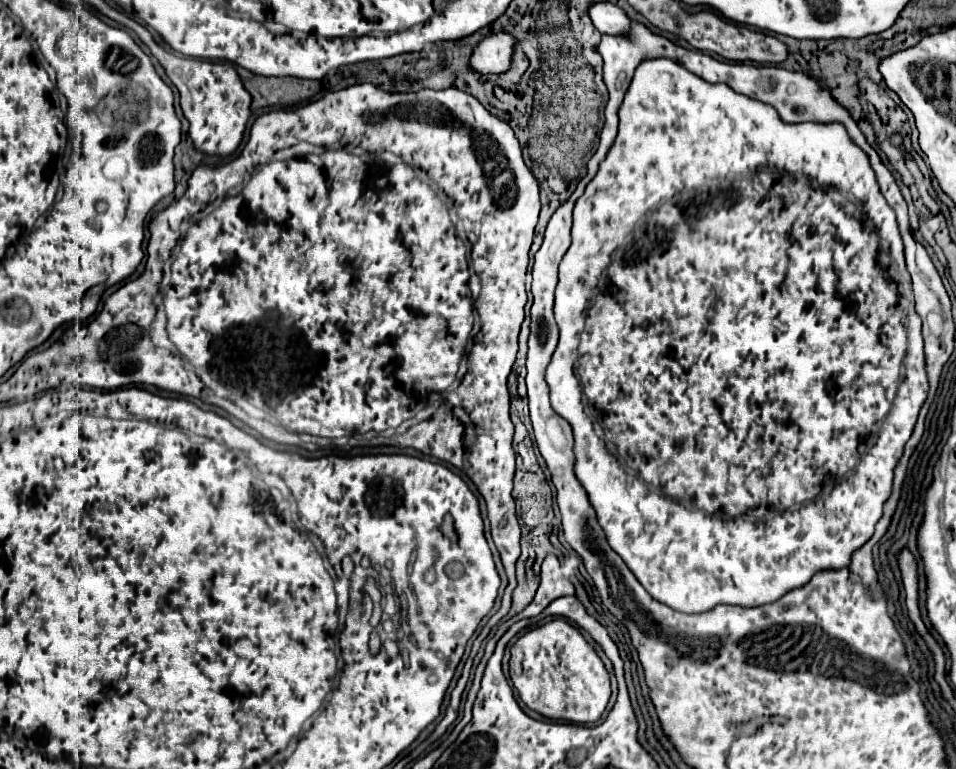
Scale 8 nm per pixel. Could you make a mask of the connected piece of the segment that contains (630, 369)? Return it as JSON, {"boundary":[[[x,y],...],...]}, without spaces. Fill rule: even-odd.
{"boundary":[[[662,57],[642,61],[634,73],[624,103],[620,105],[618,117],[618,137],[606,159],[600,163],[596,177],[576,201],[572,245],[560,263],[560,283],[556,287],[554,303],[560,341],[546,369],[550,401],[554,411],[572,425],[576,457],[574,475],[586,489],[588,501],[606,533],[608,545],[624,559],[634,577],[656,601],[682,613],[704,613],[716,605],[766,605],[770,601],[778,601],[778,597],[784,597],[790,589],[806,585],[814,573],[826,569],[844,569],[850,565],[852,553],[874,535],[874,525],[880,521],[884,503],[890,497],[898,457],[902,457],[902,449],[910,439],[910,433],[918,421],[918,413],[928,397],[924,341],[920,331],[922,323],[912,309],[914,295],[910,273],[904,265],[904,245],[896,217],[878,189],[868,155],[854,145],[842,123],[784,123],[774,107],[744,97],[724,83],[706,83],[676,61]],[[636,221],[640,221],[638,229],[634,229],[634,233],[630,233],[630,241],[618,249],[624,231],[632,231]],[[576,357],[576,373],[580,375],[580,381],[574,373]],[[583,393],[588,405],[594,407],[602,419],[614,419],[614,445],[618,447],[618,455],[628,461],[626,469],[612,453],[608,453],[606,443],[596,437],[594,424],[584,412]],[[874,427],[876,431],[880,427],[880,433],[872,433]],[[630,475],[640,475],[648,485],[634,481]],[[650,485],[656,485],[662,493],[654,493]],[[676,501],[682,501],[682,505],[692,503],[698,509],[686,509]]]}

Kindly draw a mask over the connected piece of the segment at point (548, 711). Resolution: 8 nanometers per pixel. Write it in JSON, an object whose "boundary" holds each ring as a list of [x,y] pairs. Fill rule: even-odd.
{"boundary":[[[554,619],[554,621],[550,621],[550,623],[542,625],[542,627],[534,627],[534,629],[526,631],[526,633],[516,641],[516,647],[520,647],[522,655],[520,655],[520,661],[514,661],[514,657],[512,657],[512,663],[518,663],[518,671],[516,671],[516,673],[512,671],[512,677],[510,677],[510,679],[512,679],[512,685],[516,687],[520,699],[522,699],[532,711],[536,711],[536,713],[540,713],[540,715],[544,715],[544,717],[548,717],[548,719],[570,721],[570,723],[576,723],[576,725],[594,723],[594,721],[598,721],[598,719],[602,717],[602,713],[604,713],[604,709],[606,709],[606,705],[608,705],[608,699],[610,699],[610,675],[608,675],[608,671],[604,669],[604,663],[600,661],[600,657],[596,655],[596,651],[592,649],[592,645],[586,643],[586,639],[580,635],[580,631],[578,631],[576,627],[572,627],[570,623],[566,623],[566,621],[562,621],[562,619]]]}

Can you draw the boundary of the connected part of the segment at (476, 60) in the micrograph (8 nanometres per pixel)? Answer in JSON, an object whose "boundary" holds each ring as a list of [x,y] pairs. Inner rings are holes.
{"boundary":[[[492,33],[484,37],[470,59],[470,69],[480,75],[500,75],[512,67],[516,37],[510,33]]]}

